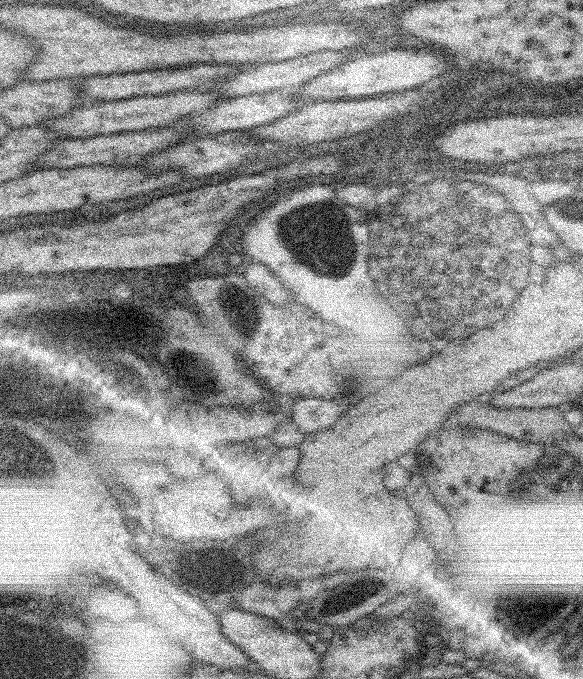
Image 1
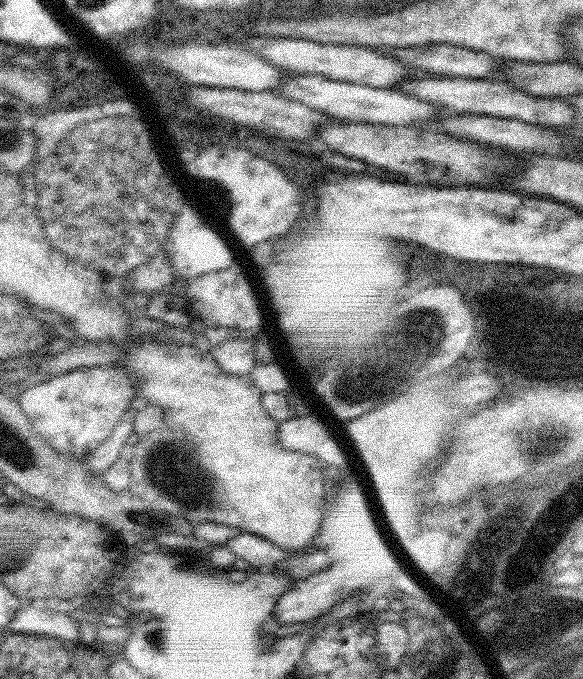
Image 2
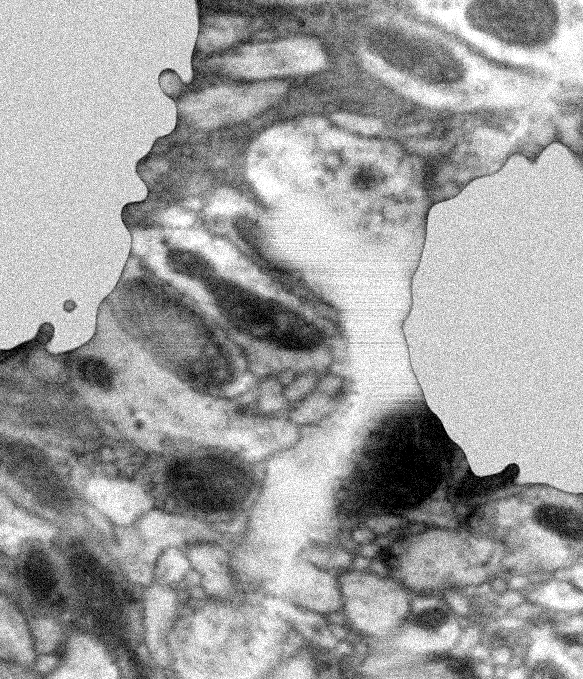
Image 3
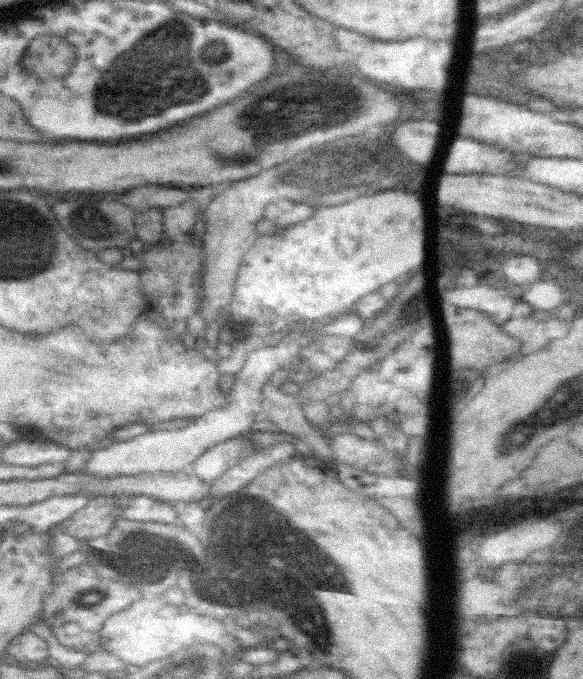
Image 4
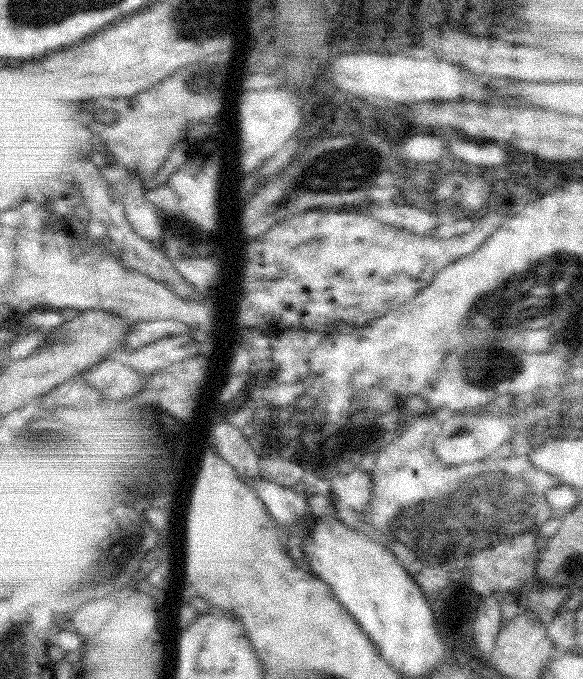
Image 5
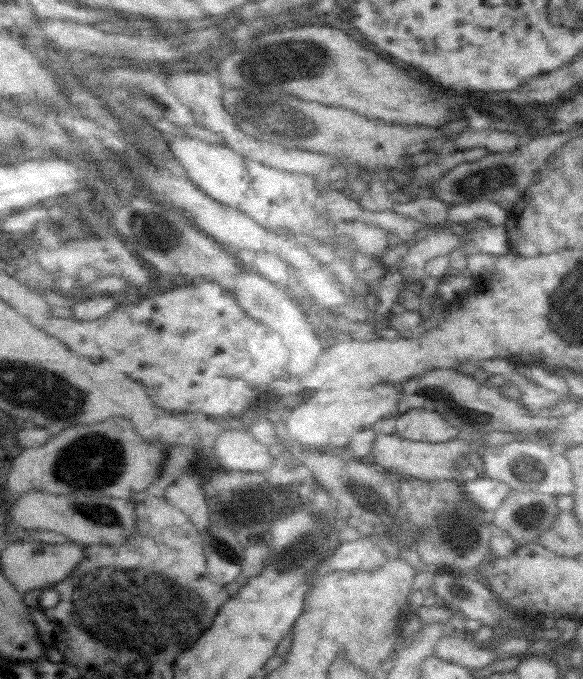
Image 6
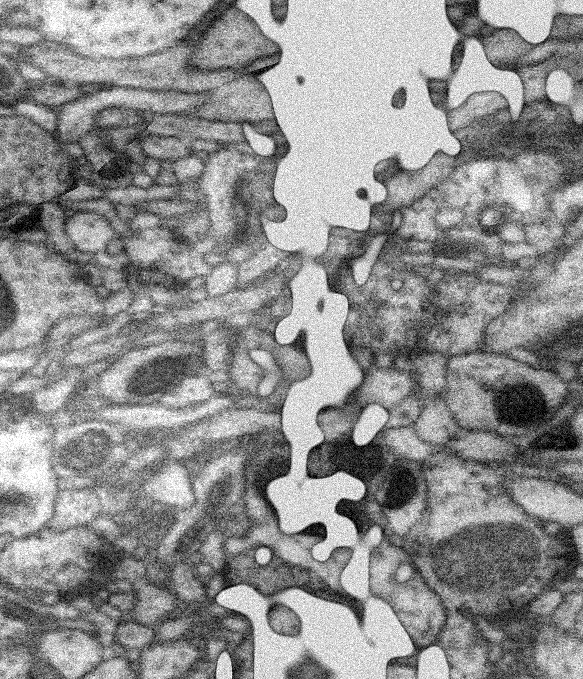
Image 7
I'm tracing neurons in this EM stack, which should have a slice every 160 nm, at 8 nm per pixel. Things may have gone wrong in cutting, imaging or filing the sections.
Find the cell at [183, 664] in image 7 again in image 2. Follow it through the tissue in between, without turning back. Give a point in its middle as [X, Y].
[306, 599]

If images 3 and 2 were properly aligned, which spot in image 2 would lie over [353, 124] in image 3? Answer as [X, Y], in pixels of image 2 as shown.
[212, 147]

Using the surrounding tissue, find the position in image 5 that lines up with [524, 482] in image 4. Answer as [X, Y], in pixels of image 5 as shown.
[449, 397]

